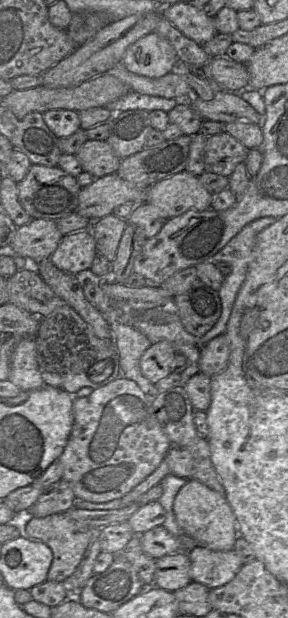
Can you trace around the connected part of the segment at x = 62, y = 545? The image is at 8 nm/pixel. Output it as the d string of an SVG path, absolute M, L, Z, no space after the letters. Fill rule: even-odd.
M63 513L46 517L28 516L23 520L23 532L30 539L45 543L53 553L53 560L48 571L47 580L65 582L79 566L90 541L90 528L67 518Z

